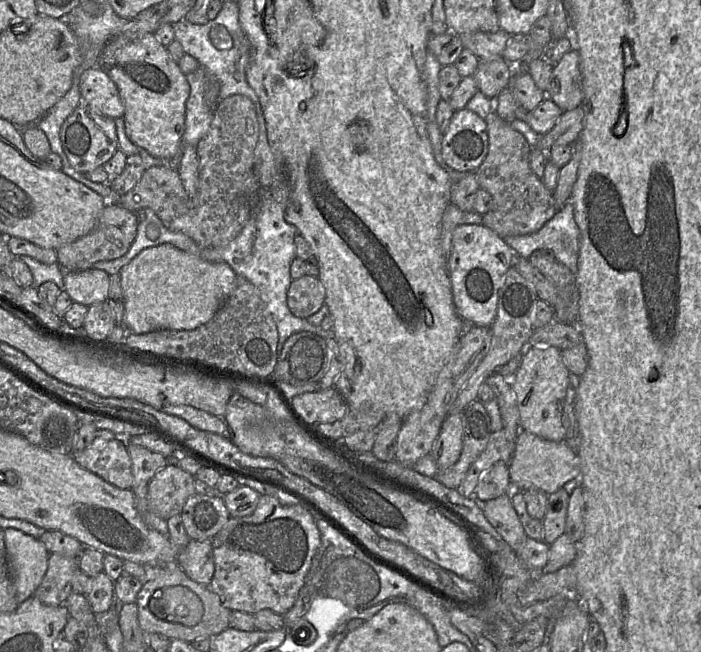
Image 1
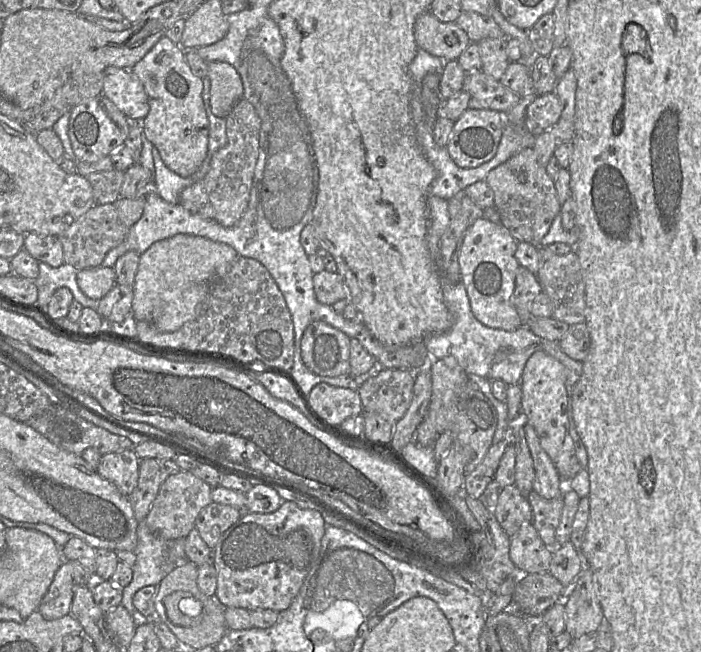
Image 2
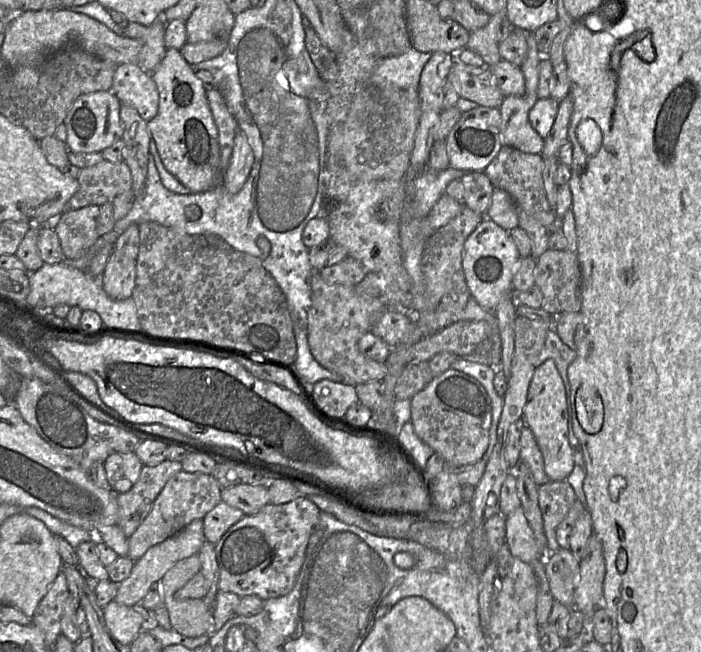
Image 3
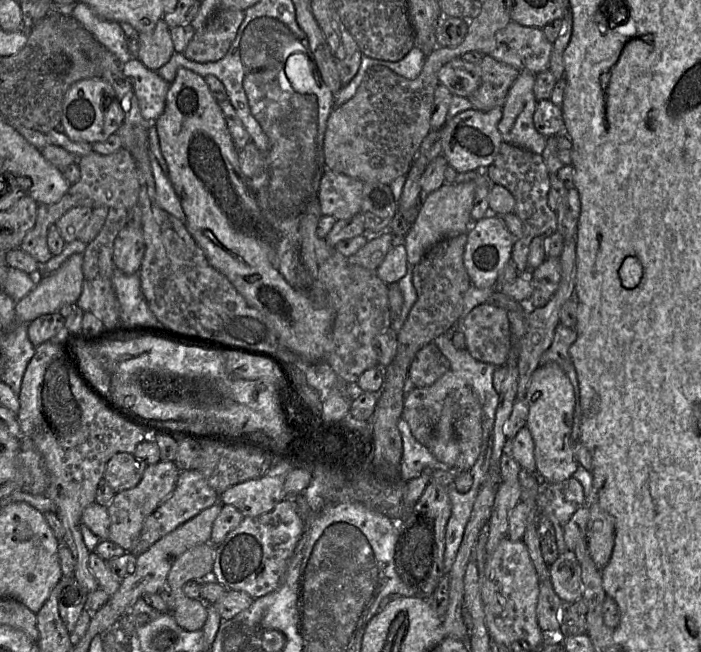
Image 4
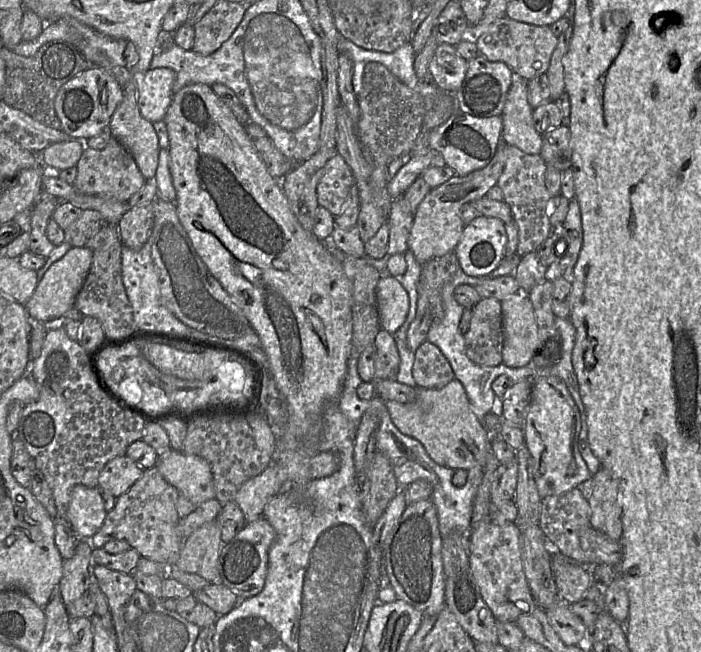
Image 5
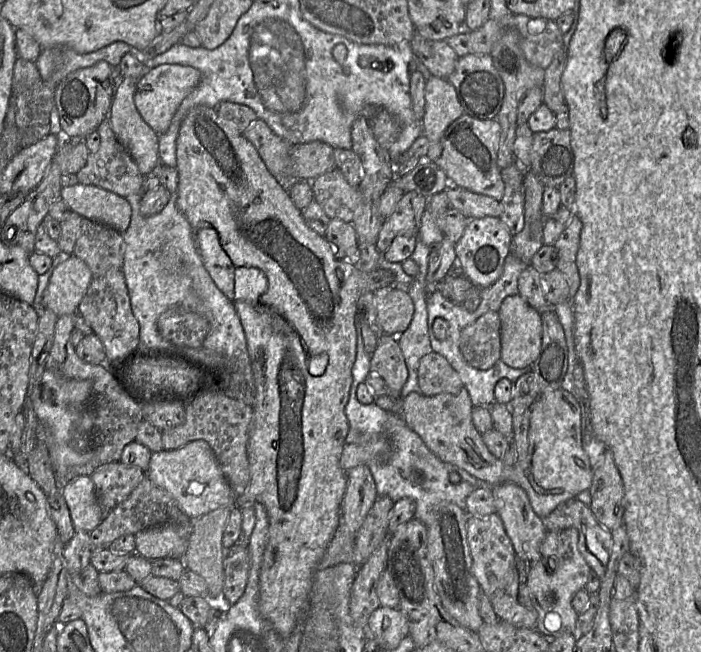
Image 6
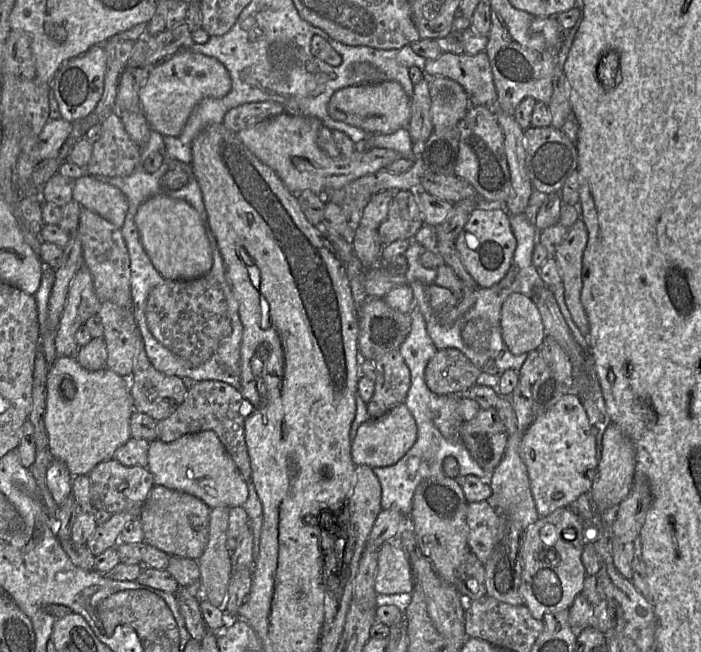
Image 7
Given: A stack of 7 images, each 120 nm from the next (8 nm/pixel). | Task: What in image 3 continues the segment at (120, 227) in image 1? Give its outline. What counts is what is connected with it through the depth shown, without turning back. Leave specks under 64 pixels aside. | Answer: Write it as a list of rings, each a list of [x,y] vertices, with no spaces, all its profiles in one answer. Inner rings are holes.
[[[88,205],[79,209],[66,209],[52,224],[45,224],[51,225],[58,235],[65,258],[79,258],[94,245],[98,239],[96,227],[99,214],[100,207],[97,205]]]

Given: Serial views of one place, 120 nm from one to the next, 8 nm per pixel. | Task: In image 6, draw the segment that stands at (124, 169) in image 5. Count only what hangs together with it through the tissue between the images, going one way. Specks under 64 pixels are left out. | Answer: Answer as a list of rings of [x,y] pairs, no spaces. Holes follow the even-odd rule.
[[[105,119],[97,128],[97,131],[100,135],[99,149],[96,152],[89,153],[86,164],[76,174],[78,183],[98,186],[122,197],[142,192],[145,177],[140,173],[136,162],[126,148],[117,140],[109,119]]]

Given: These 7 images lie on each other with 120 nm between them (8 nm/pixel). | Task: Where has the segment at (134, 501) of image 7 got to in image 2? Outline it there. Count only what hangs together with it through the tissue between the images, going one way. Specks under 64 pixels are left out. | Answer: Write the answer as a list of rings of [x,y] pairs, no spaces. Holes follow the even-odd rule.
[[[133,448],[111,452],[101,456],[97,473],[128,496],[137,485],[139,463],[140,459]]]

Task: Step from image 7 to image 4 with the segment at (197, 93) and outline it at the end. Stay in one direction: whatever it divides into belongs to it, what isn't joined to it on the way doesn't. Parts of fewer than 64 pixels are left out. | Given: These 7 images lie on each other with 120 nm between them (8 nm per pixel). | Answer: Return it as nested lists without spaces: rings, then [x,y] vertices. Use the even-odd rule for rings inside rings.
[[[137,58],[122,64],[122,72],[132,84],[142,117],[154,123],[164,111],[169,83]]]

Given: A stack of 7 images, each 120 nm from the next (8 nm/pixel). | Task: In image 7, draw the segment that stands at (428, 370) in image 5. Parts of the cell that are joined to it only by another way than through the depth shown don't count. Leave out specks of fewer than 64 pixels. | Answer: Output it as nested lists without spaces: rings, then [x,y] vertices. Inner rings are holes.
[[[458,349],[438,350],[425,368],[425,382],[437,395],[459,394],[476,383],[479,370]]]

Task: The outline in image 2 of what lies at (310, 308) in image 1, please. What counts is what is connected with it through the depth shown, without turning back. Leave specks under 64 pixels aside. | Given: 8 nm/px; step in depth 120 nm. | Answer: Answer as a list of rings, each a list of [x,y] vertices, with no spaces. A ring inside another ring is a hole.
[[[323,270],[313,276],[313,287],[317,300],[324,305],[346,300],[351,302],[351,294],[344,278],[338,272]]]

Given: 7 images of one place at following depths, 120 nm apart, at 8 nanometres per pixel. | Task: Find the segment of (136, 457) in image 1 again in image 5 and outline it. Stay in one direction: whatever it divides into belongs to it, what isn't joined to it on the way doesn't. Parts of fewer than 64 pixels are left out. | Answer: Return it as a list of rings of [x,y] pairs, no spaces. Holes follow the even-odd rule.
[[[156,466],[144,469],[141,478],[116,499],[103,525],[91,537],[93,548],[103,548],[110,540],[124,540],[140,556],[173,567],[183,545],[178,526],[181,518],[176,509],[178,496],[178,490],[164,479]]]

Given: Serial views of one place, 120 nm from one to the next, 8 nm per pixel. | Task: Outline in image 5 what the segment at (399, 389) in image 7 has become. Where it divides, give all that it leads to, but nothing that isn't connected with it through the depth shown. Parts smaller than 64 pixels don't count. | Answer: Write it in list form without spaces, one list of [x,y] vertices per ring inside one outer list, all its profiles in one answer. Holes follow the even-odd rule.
[[[381,329],[374,343],[376,345],[375,380],[395,379],[400,366],[400,354],[393,334]]]

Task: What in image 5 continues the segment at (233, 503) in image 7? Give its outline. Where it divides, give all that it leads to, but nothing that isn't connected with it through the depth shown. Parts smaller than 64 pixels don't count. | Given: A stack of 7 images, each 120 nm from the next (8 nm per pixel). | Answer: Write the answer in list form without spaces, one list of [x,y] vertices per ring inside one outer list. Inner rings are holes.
[[[171,449],[168,453],[159,456],[156,467],[179,494],[187,497],[196,506],[216,497],[211,467],[202,457]]]

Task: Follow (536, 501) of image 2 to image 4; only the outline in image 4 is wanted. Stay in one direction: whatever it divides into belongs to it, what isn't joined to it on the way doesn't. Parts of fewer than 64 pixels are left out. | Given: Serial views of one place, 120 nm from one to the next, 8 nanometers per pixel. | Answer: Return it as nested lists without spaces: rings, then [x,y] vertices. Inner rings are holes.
[[[573,477],[558,483],[541,481],[537,495],[540,512],[550,521],[559,554],[568,551],[564,528],[573,514],[586,506],[581,484]]]

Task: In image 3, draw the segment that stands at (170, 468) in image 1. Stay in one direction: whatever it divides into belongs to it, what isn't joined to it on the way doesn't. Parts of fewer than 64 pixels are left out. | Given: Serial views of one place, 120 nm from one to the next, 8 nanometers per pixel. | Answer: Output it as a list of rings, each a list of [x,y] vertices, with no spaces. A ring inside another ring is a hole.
[[[181,470],[173,475],[159,493],[149,514],[129,537],[128,557],[134,561],[139,560],[151,547],[171,537],[192,521],[203,519],[222,501],[221,490],[212,474]]]

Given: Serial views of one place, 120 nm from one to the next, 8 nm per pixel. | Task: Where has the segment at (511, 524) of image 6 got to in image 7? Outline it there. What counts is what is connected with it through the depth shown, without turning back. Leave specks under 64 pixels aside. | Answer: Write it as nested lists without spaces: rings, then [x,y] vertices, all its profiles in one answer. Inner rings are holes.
[[[516,430],[512,435],[508,436],[504,455],[487,481],[492,489],[492,495],[488,501],[498,512],[517,521],[525,530],[540,517],[536,511],[534,499],[531,494],[527,470],[519,453],[523,433],[524,432]]]

